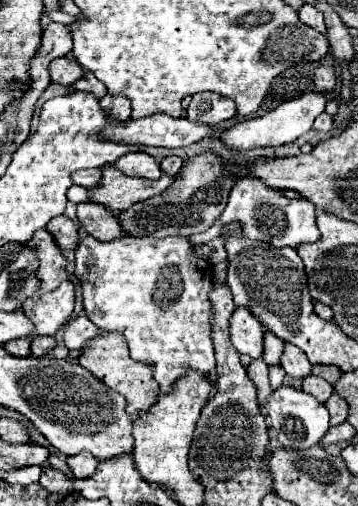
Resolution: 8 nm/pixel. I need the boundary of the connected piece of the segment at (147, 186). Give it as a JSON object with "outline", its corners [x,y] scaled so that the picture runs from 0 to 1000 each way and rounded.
{"outline":[[[313,326],[291,330],[285,358],[268,374],[246,374],[246,397],[274,397],[296,405],[318,425],[330,425],[341,413],[358,413],[369,401],[408,397],[430,385],[458,381],[480,358],[492,358],[492,346],[453,342],[447,354],[413,358],[397,350],[358,350],[324,338]]]}

